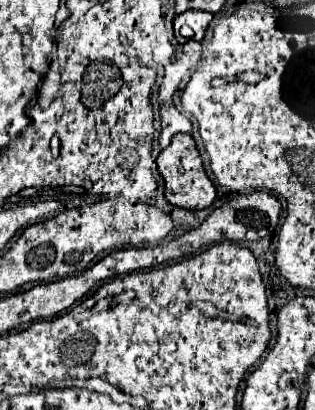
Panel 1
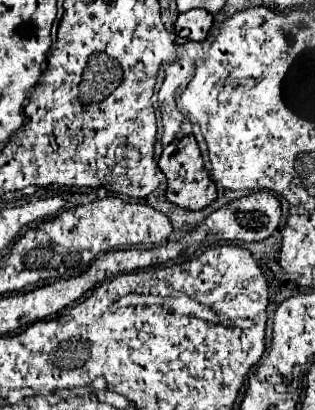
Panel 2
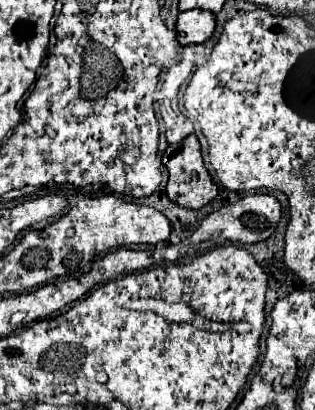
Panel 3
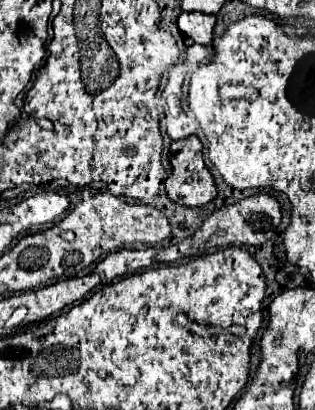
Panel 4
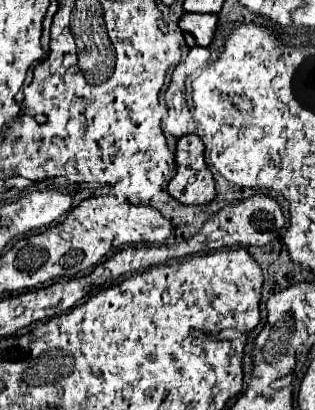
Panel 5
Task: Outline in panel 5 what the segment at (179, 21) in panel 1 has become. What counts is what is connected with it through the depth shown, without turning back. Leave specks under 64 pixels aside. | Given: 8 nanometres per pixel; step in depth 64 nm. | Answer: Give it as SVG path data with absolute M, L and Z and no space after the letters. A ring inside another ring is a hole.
M184 14L180 18L180 28L186 36L188 46L210 46L214 38L218 16L216 14Z

